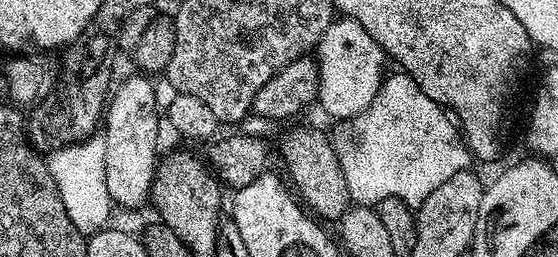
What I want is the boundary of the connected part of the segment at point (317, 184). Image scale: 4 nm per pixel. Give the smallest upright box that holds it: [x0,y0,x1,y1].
[281,128,351,221]

